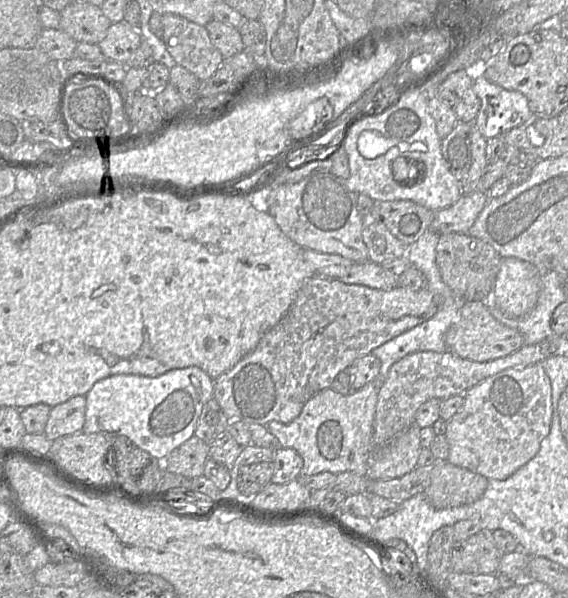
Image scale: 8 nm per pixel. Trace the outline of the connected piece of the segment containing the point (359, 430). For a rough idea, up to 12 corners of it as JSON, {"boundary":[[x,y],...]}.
{"boundary":[[329,387],[266,426],[301,475],[367,476],[378,389]]}

